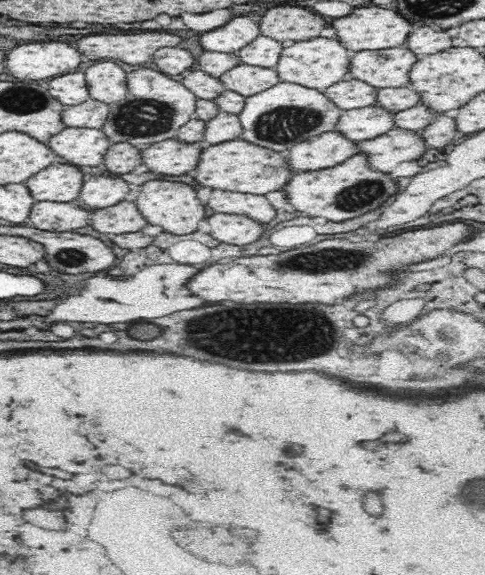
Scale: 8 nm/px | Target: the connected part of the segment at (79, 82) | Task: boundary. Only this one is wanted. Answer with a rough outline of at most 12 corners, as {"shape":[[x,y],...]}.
{"shape":[[85,72],[50,78],[49,87],[65,105],[91,98]]}

